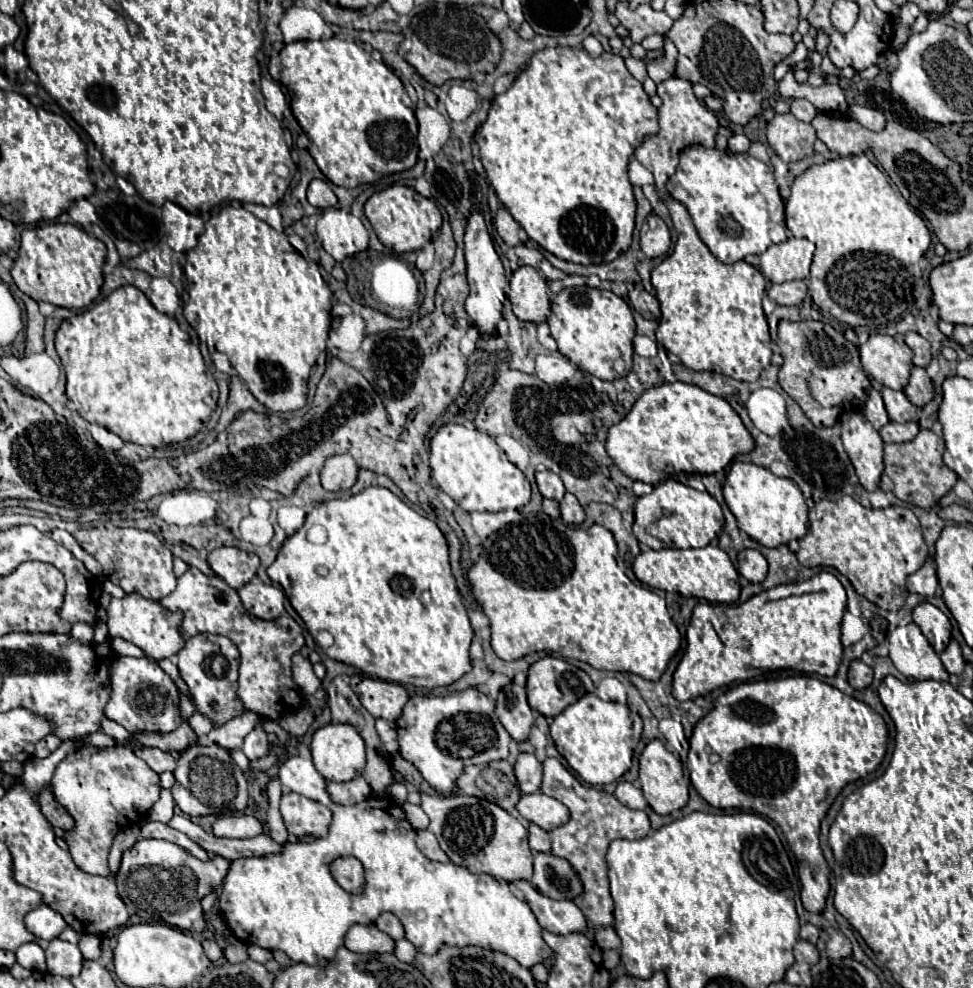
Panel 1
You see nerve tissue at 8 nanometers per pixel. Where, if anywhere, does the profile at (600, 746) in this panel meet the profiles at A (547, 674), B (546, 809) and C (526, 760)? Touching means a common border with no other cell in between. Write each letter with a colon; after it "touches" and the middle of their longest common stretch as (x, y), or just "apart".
A: touches (564, 708)
B: apart
C: apart

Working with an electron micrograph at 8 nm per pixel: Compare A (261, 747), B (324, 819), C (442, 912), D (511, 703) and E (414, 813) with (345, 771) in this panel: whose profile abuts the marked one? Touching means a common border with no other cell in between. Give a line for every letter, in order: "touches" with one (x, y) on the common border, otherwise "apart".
A: apart
B: apart
C: touches (316, 768)
D: apart
E: apart

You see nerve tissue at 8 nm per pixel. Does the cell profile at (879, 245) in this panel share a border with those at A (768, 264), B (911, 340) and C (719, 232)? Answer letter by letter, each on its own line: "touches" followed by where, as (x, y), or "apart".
A: touches (801, 238)
B: apart
C: touches (784, 218)

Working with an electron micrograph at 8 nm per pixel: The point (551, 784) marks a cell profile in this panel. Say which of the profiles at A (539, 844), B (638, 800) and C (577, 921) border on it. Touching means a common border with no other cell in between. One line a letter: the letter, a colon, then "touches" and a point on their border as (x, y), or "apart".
A: touches (550, 841)
B: touches (625, 805)
C: touches (581, 912)

